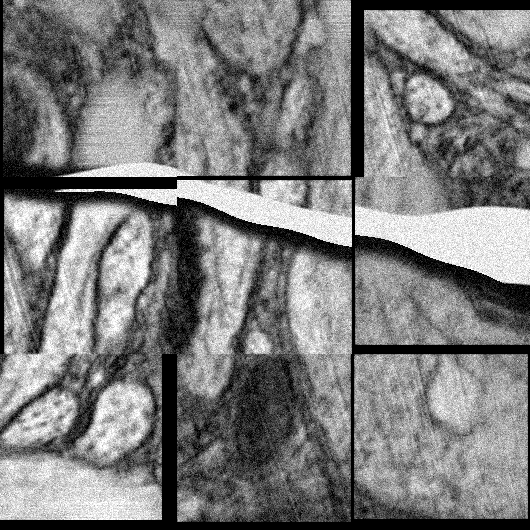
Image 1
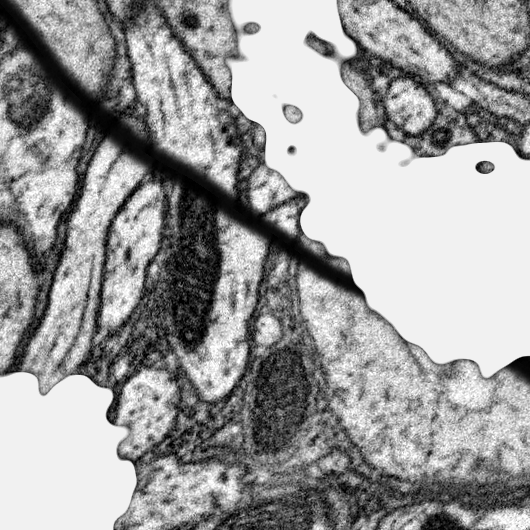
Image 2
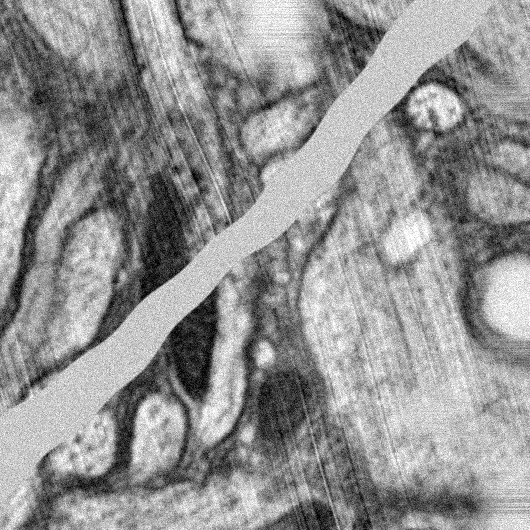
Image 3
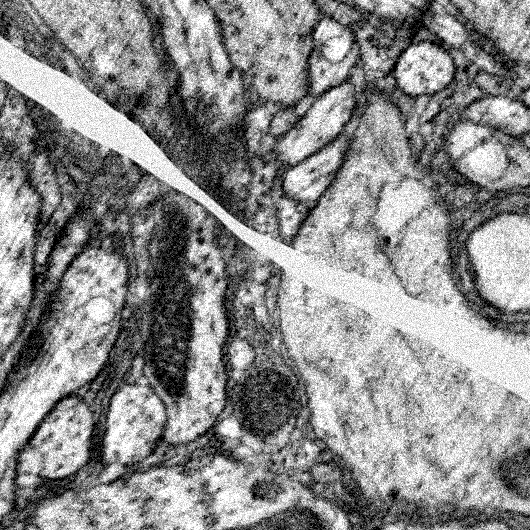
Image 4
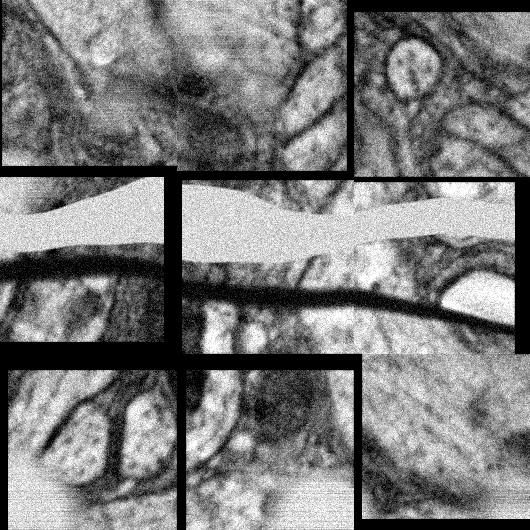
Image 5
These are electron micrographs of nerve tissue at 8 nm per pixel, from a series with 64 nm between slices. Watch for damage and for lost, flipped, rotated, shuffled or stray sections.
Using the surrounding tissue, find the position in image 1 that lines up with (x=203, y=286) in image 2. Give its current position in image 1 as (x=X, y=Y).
(x=190, y=304)

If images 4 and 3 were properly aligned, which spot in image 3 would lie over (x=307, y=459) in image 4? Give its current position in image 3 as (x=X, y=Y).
(x=321, y=451)

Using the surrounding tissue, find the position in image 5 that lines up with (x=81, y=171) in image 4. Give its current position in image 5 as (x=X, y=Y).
(x=95, y=135)

